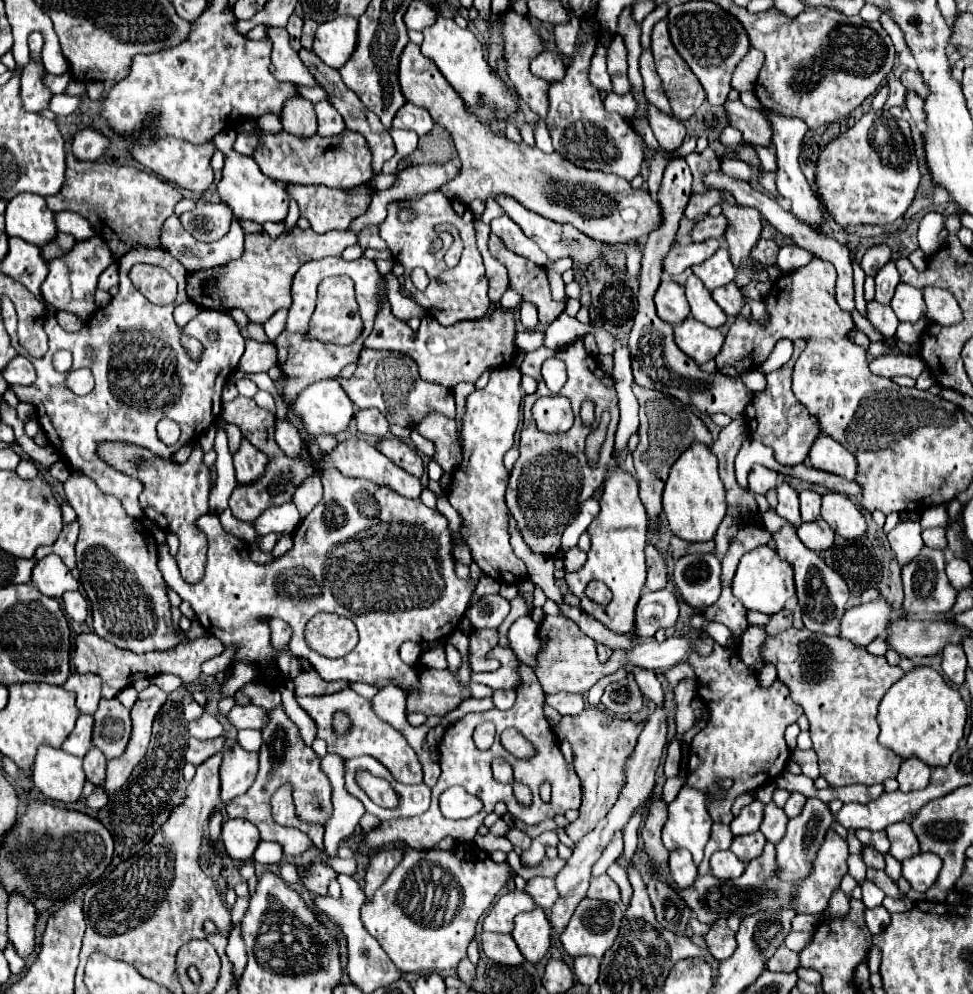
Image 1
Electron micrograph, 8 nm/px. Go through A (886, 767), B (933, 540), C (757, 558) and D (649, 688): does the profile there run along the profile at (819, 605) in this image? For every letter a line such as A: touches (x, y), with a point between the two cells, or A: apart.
A: touches (821, 632)
B: apart
C: touches (791, 566)
D: apart

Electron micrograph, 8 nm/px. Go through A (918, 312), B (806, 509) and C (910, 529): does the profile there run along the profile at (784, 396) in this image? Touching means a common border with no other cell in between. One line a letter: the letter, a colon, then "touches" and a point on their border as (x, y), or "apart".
A: apart
B: apart
C: apart

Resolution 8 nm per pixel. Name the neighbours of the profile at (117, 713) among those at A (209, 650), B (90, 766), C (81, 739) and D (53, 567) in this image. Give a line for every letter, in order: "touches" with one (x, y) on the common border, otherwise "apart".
A: touches (108, 698)
B: touches (101, 751)
C: touches (92, 730)
D: apart

